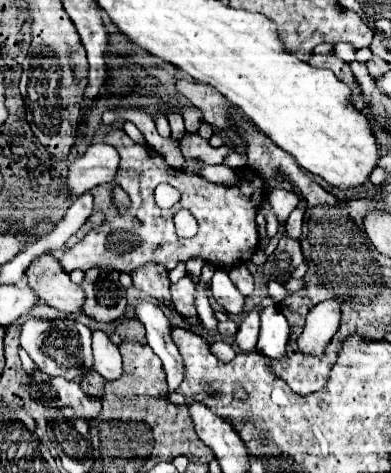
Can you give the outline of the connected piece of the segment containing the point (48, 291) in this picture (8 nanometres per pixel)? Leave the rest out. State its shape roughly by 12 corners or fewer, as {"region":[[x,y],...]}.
{"region":[[52,254],[28,266],[30,288],[44,304],[80,312],[84,292]]}

